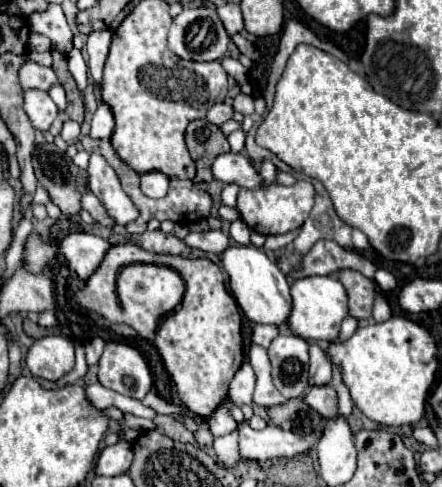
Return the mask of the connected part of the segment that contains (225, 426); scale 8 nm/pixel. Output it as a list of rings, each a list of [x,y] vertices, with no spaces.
[[[225,398],[225,400],[219,404],[219,408],[207,418],[209,430],[211,430],[213,436],[229,434],[229,432],[233,432],[233,430],[237,428],[237,422],[235,422],[233,416],[231,416],[231,410],[233,410],[233,408],[235,408],[235,404],[233,404],[229,398]]]

